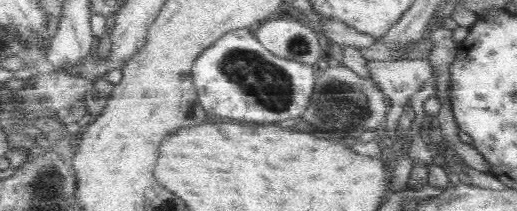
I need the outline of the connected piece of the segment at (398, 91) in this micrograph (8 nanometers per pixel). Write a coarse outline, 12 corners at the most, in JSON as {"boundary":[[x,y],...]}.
{"boundary":[[425,59],[367,61],[389,98],[394,144],[406,104],[434,71]]}

